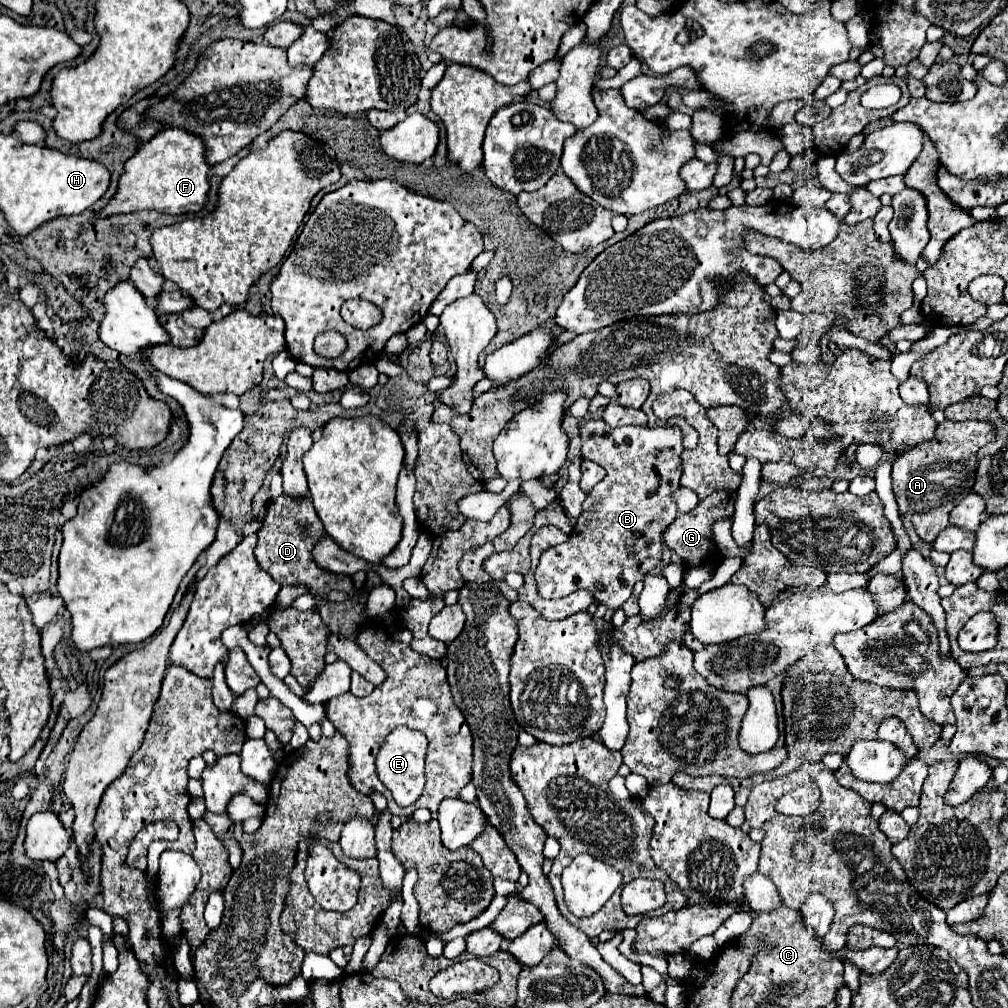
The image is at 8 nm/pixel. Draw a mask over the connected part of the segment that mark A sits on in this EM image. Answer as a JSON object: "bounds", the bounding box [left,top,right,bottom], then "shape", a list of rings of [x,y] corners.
{"bounds":[892,420,996,544],"shape":[[[988,420],[976,422],[952,422],[938,424],[936,438],[900,454],[892,464],[892,484],[898,502],[898,510],[908,520],[916,534],[932,544],[946,526],[952,508],[972,492],[976,480],[976,454],[982,446],[996,438],[996,428]]]}

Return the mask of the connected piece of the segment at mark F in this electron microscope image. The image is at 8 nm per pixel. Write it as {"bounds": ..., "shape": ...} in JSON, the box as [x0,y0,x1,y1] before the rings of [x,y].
{"bounds":[104,126,210,216],"shape":[[[168,126],[158,132],[150,142],[142,144],[138,152],[126,162],[124,174],[118,182],[116,196],[104,208],[104,216],[126,214],[134,210],[156,210],[164,214],[200,212],[206,206],[210,182],[210,164],[204,156],[204,142],[184,128]]]}

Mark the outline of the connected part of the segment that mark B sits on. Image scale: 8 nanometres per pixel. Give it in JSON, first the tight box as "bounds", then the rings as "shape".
{"bounds":[536,418,682,628],"shape":[[[602,418],[584,420],[580,426],[582,438],[582,458],[600,464],[606,470],[606,478],[590,490],[584,500],[582,514],[576,520],[574,532],[564,544],[548,548],[540,556],[536,568],[538,592],[544,598],[564,598],[578,588],[590,590],[598,604],[606,606],[604,628],[612,628],[612,616],[622,604],[630,598],[632,588],[638,580],[644,580],[646,574],[662,568],[662,534],[678,516],[674,498],[670,496],[680,488],[682,474],[682,432],[678,428],[650,428],[650,426],[620,426],[612,428]]]}

